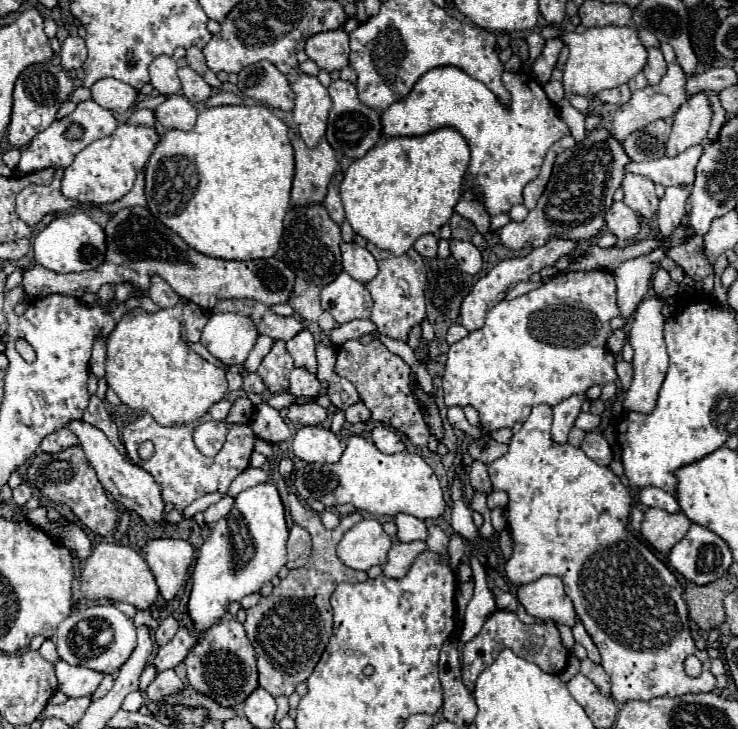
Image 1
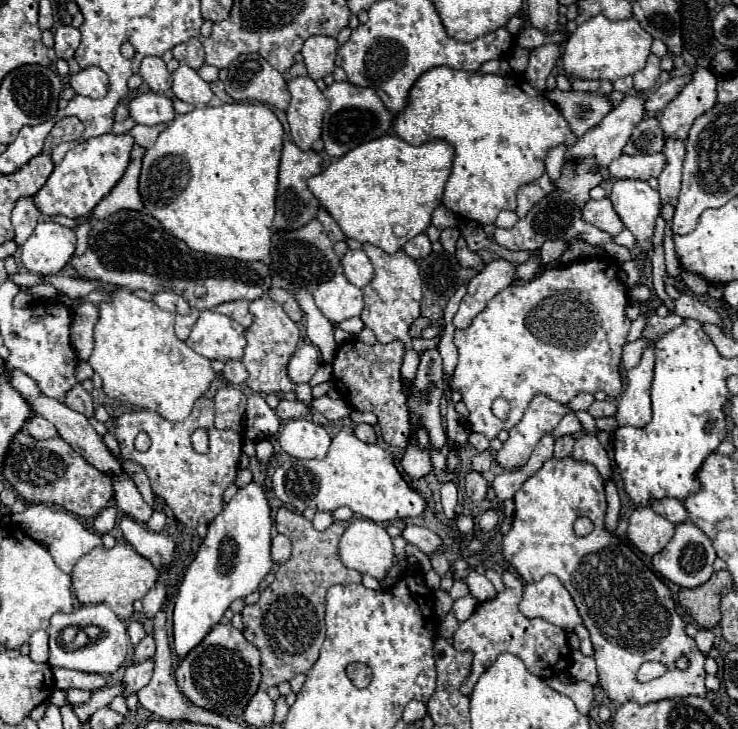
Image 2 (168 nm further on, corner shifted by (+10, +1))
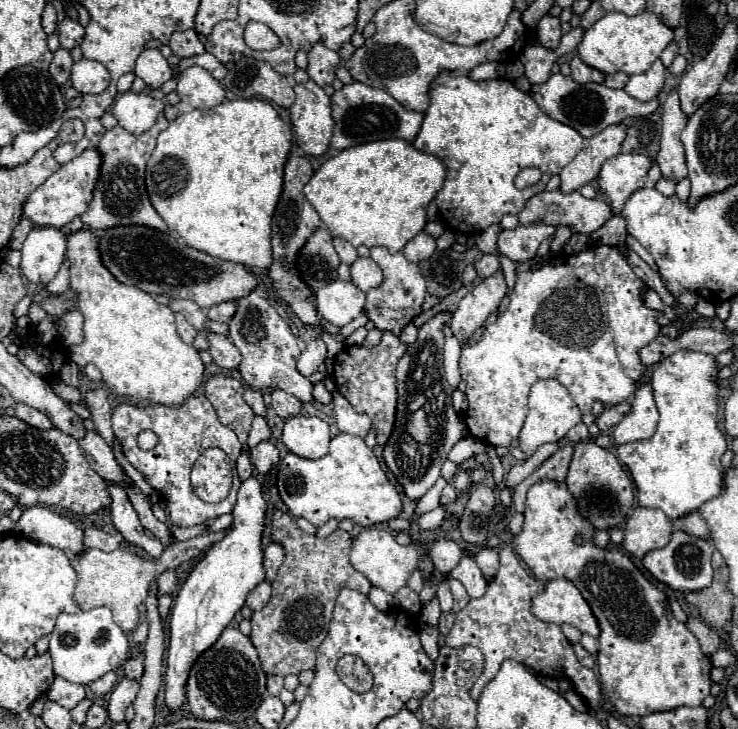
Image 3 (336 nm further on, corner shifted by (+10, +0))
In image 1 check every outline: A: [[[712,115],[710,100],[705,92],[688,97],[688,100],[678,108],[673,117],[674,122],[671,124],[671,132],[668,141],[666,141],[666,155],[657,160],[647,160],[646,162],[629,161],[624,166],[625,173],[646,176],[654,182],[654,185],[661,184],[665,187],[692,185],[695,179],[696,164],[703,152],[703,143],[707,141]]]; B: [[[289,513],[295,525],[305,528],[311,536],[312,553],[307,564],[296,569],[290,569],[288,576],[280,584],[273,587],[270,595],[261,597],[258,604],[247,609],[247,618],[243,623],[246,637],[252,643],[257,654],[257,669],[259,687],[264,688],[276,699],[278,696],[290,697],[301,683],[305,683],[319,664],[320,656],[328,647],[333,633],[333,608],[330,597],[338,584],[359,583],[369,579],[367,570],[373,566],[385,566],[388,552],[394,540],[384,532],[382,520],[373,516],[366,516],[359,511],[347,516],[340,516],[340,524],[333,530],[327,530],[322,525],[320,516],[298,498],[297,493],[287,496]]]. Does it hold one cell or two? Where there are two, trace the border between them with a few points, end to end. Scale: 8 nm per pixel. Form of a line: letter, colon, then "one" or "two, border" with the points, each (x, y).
A: two, border (702, 145), (691, 145), (675, 155), (665, 155)
B: two, border (364, 515), (339, 540), (336, 547), (336, 555), (344, 564), (366, 572)

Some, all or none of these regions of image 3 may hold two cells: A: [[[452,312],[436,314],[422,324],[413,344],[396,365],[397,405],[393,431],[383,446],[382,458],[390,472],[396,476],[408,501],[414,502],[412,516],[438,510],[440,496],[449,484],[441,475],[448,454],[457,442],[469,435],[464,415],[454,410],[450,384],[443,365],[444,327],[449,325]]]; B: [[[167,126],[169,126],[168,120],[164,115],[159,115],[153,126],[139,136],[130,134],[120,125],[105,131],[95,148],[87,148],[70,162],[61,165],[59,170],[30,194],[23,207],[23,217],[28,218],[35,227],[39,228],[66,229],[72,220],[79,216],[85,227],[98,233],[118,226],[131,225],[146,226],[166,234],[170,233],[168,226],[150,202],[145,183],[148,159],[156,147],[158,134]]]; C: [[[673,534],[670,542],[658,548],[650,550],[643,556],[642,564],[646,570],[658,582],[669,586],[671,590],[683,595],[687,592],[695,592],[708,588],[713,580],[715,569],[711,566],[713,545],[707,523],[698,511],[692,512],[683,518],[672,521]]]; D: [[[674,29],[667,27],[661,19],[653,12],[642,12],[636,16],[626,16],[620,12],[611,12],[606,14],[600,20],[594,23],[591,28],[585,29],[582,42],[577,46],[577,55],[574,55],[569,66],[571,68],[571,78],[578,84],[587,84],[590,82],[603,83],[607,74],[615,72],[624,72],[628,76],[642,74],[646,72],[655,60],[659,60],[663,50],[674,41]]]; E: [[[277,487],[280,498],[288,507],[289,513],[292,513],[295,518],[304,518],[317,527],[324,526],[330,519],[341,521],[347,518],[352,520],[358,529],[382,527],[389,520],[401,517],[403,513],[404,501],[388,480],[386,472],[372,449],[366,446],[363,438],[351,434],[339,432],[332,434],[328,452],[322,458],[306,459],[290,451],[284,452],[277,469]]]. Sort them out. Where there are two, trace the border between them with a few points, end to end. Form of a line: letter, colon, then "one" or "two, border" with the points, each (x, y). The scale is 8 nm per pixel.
A: two, border (440, 474), (435, 482), (414, 502)
B: two, border (96, 147), (95, 149), (99, 153), (101, 160), (99, 171), (91, 200), (81, 216)
C: two, border (673, 531), (685, 531), (710, 541)
D: two, border (577, 55), (591, 67), (604, 75)
E: one

